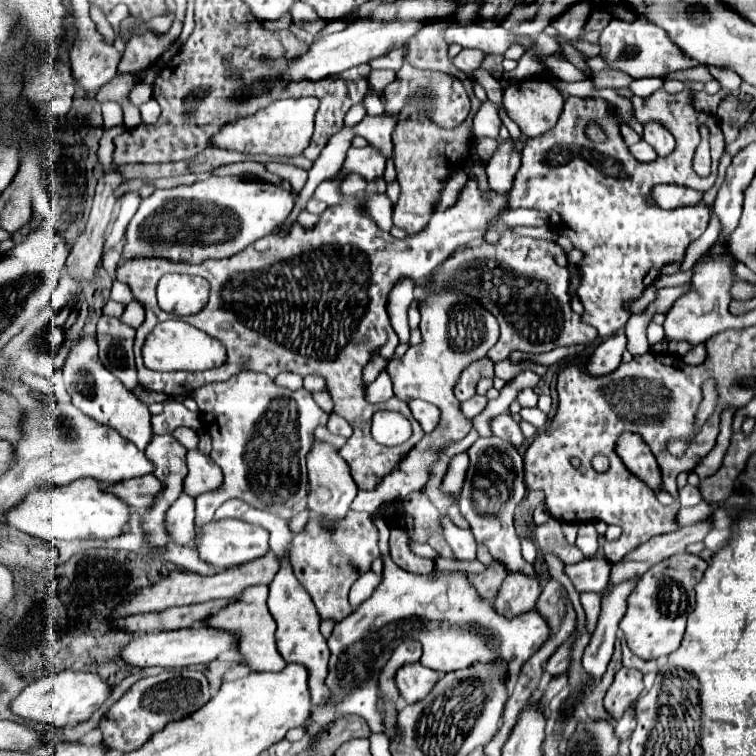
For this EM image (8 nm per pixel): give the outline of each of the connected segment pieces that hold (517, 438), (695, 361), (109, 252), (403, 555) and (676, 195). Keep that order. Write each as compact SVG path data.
M498 415L498 417L492 419L490 425L492 425L492 431L494 431L496 437L502 437L502 439L510 441L512 445L516 445L516 449L522 447L524 435L522 435L518 423L510 415Z
M696 345L690 353L686 353L686 357L682 357L682 361L686 361L686 365L700 365L704 359L706 359L704 345Z
M106 249L106 251L104 251L104 261L102 261L102 265L106 267L106 271L110 273L112 279L114 279L114 271L116 271L118 263L120 263L120 253L118 253L116 249Z
M392 527L390 533L390 553L392 553L392 561L410 571L410 573L430 573L434 571L434 561L428 557L418 557L416 553L412 553L410 549L410 539L404 527Z
M658 185L652 191L654 201L662 209L676 209L676 207L686 207L686 205L696 205L702 201L702 191L690 189L690 187L680 187L680 185Z

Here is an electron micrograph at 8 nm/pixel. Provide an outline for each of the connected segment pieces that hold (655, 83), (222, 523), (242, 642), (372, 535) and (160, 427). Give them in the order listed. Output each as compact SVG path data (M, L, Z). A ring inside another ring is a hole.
M652 77L652 79L636 79L636 81L630 85L630 89L632 89L634 95L642 95L642 97L646 97L646 95L656 93L658 89L662 89L662 85L664 85L664 79L660 79L660 77Z
M220 519L220 521L210 521L202 527L202 535L198 539L198 555L202 557L202 561L214 565L214 567L234 567L234 565L242 565L248 563L252 559L258 559L262 555L268 553L268 531L258 527L258 525L250 525L238 519Z
M252 585L250 589L244 589L236 601L230 605L224 605L220 611L210 613L210 617L202 619L206 625L214 625L216 629L226 629L228 633L238 633L238 651L244 657L242 665L248 667L250 671L282 671L286 667L284 659L280 657L274 641L274 631L276 623L272 623L272 615L268 613L266 607L268 599L268 587L266 585Z
M354 511L346 513L346 521L342 521L334 533L326 533L326 529L318 525L318 517L312 517L304 531L294 537L290 547L290 563L294 565L294 575L310 593L320 617L332 617L334 621L342 621L352 611L348 605L348 591L360 575L370 571L370 565L378 555L378 529L374 527L370 513ZM354 569L362 569L362 573L354 577Z
M168 403L168 405L164 405L164 411L160 415L152 417L152 429L156 435L168 435L176 427L182 427L182 425L186 425L194 431L200 431L200 427L202 427L200 413L188 411L182 403Z

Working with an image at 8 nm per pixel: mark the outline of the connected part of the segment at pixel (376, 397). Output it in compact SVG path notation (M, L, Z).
M382 371L380 375L378 375L378 379L374 381L374 383L370 383L368 385L368 401L370 403L380 403L380 401L386 401L386 399L390 399L392 395L394 395L394 385L392 385L392 381L390 381L390 375L386 373L386 371Z

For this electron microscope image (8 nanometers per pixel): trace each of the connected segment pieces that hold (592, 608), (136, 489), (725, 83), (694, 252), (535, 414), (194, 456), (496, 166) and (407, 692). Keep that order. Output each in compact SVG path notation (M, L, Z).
M584 593L580 595L584 613L586 613L586 631L592 635L592 631L596 629L598 623L598 613L600 613L600 595L596 593Z
M154 475L146 477L134 477L130 481L120 481L118 485L106 485L110 493L116 493L116 497L122 497L126 505L138 511L146 511L152 507L156 493L160 491L160 481Z
M708 65L708 69L710 69L712 77L720 83L720 87L724 91L736 91L740 87L740 83L742 83L742 79L738 77L738 73L734 73L730 69L714 69L712 65Z
M712 215L706 231L688 246L686 257L682 262L680 271L688 271L696 263L696 259L699 259L715 243L718 239L719 232L720 223L718 218Z
M522 409L520 411L522 419L532 423L536 429L544 429L546 427L546 413L542 413L540 409Z
M198 449L188 453L188 475L184 479L184 491L192 497L202 493L214 491L222 485L222 471L220 467L208 457L202 455Z
M512 137L498 141L498 147L490 163L486 165L490 187L498 193L506 193L512 185L512 179L518 167L520 167L520 151L516 147L516 141Z
M416 661L410 665L402 665L402 669L398 669L398 673L394 675L394 681L406 703L414 703L424 699L432 691L438 681L438 671Z

